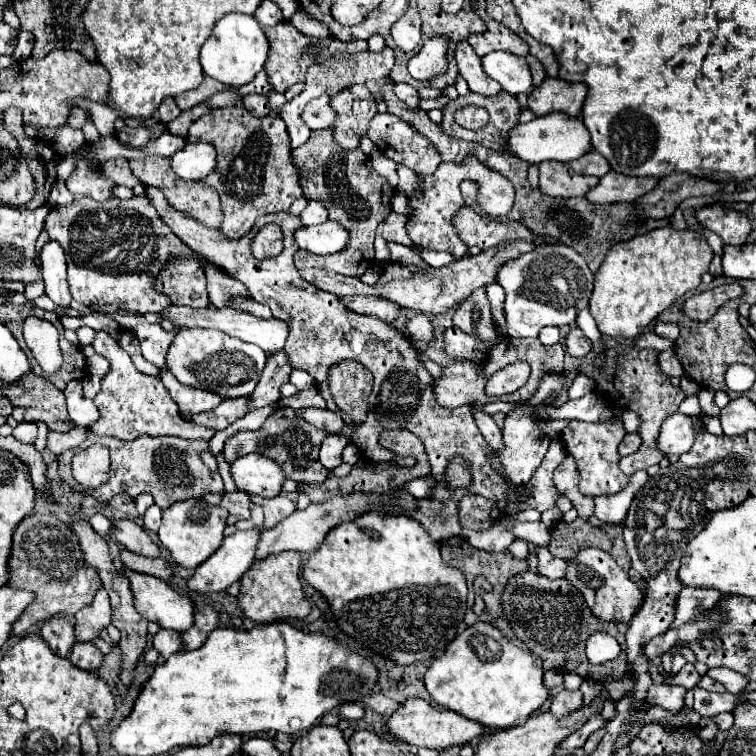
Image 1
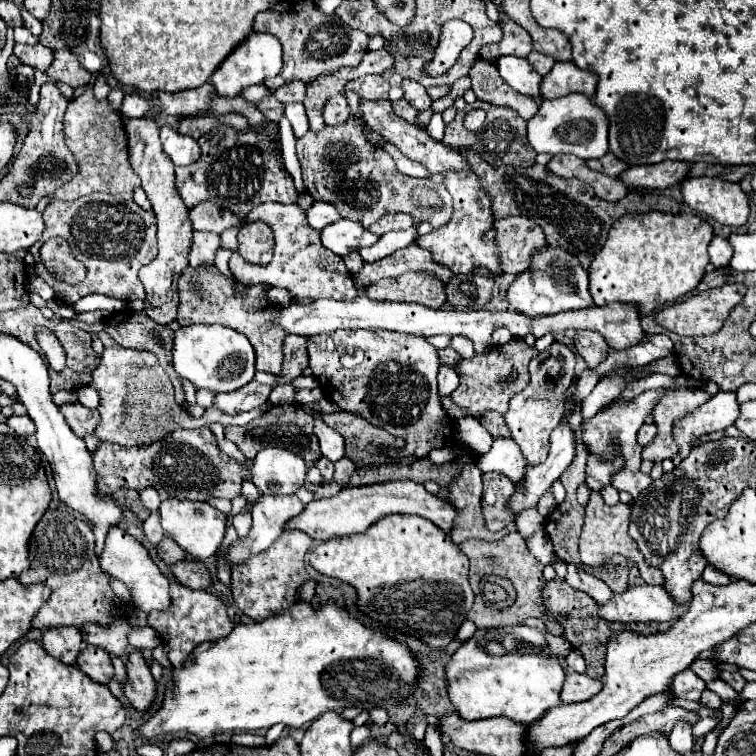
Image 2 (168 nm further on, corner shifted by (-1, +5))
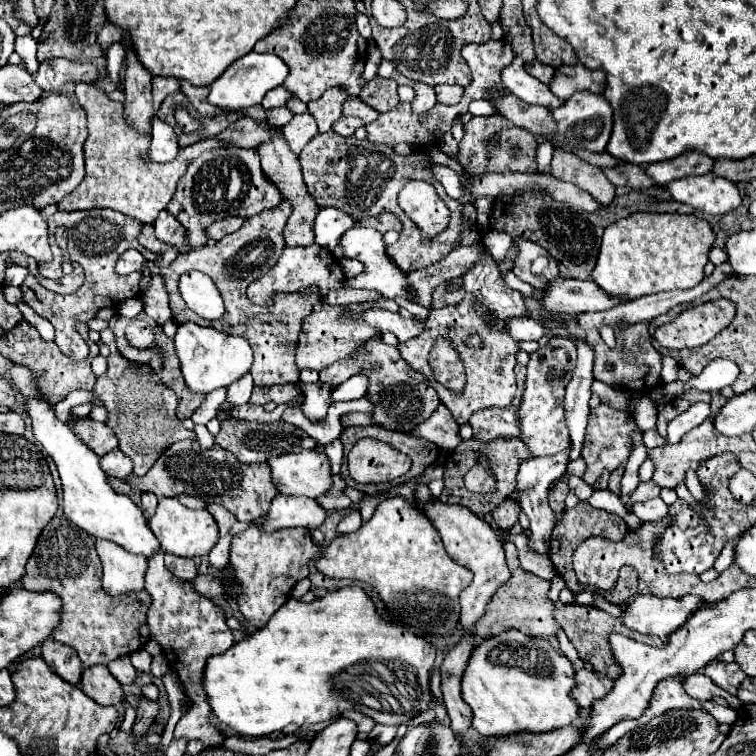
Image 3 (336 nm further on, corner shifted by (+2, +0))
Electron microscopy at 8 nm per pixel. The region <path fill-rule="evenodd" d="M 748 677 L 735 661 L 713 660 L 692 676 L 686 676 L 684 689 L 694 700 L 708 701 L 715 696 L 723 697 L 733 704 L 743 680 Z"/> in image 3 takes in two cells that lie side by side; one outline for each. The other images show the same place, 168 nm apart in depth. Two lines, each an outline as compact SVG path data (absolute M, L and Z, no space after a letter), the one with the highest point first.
M713 660L702 670L717 686L731 695L736 695L743 684L745 677L748 677L735 661L726 663L725 661Z
M702 671L692 673L692 676L686 676L684 689L691 697L694 697L694 700L708 701L718 695L718 697L725 698L731 704L736 701L734 695L721 689L712 679L703 674Z

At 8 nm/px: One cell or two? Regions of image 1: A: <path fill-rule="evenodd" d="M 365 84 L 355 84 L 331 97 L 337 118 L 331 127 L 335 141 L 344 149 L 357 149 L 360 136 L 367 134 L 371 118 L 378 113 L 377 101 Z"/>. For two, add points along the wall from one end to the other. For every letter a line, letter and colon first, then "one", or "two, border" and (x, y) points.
A: one

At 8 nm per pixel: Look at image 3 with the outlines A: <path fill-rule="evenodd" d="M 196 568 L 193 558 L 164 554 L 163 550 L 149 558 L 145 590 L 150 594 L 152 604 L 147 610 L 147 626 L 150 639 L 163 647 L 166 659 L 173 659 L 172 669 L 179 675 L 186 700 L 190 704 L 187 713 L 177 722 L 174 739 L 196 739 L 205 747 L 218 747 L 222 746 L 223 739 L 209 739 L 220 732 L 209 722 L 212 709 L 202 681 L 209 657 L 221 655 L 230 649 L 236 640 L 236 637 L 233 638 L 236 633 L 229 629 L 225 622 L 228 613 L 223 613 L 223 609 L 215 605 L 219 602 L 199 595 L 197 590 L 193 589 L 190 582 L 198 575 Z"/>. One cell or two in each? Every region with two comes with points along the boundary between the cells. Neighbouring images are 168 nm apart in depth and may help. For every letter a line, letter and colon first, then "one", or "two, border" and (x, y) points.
A: two, border (164, 554), (164, 565), (176, 576), (189, 582)

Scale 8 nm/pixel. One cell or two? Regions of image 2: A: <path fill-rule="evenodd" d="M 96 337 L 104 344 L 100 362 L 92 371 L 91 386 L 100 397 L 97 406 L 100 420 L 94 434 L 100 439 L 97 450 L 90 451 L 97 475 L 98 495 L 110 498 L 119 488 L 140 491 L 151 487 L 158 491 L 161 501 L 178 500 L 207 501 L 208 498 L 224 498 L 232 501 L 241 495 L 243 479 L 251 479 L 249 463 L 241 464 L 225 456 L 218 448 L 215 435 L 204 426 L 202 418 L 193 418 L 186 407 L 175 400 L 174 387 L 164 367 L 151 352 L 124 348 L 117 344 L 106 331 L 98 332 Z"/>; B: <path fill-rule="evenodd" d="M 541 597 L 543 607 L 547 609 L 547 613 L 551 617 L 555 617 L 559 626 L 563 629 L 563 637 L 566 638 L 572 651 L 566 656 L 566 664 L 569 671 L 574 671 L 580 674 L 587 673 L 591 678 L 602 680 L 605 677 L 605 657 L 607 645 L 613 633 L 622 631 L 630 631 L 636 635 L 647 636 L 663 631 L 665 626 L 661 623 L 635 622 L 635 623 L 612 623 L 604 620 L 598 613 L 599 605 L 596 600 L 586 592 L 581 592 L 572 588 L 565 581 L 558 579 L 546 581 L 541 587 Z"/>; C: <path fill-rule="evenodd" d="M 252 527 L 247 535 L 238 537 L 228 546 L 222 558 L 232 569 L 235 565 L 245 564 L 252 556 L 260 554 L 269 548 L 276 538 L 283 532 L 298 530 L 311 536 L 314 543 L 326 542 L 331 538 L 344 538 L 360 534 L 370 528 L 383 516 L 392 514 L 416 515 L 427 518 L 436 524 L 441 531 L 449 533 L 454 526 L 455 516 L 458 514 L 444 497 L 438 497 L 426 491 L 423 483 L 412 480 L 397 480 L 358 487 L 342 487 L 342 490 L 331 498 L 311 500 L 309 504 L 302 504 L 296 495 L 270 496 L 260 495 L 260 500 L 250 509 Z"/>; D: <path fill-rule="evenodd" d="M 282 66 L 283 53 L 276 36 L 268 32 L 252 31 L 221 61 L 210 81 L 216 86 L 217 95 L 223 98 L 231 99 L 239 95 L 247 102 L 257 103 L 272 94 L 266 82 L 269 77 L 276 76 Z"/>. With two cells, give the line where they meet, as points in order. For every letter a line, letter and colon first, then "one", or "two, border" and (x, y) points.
A: two, border (199, 428), (178, 428), (150, 443), (131, 446), (120, 445), (107, 440), (100, 441)
B: two, border (573, 649), (577, 649), (581, 654), (586, 671)
C: two, border (305, 505), (298, 514), (290, 518), (283, 525), (283, 531)
D: two, border (265, 83), (247, 86), (239, 95)

